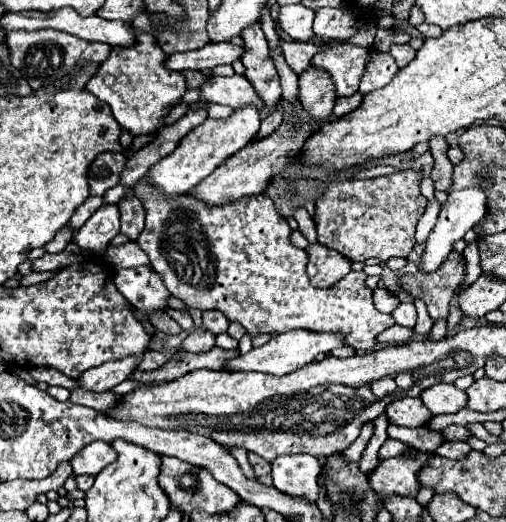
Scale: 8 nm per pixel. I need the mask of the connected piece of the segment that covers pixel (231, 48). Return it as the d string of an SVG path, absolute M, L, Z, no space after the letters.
M208 43L200 51L186 51L180 55L168 55L164 65L170 71L204 71L204 69L214 69L216 65L232 63L240 59L244 53L242 47L236 47L232 43Z

